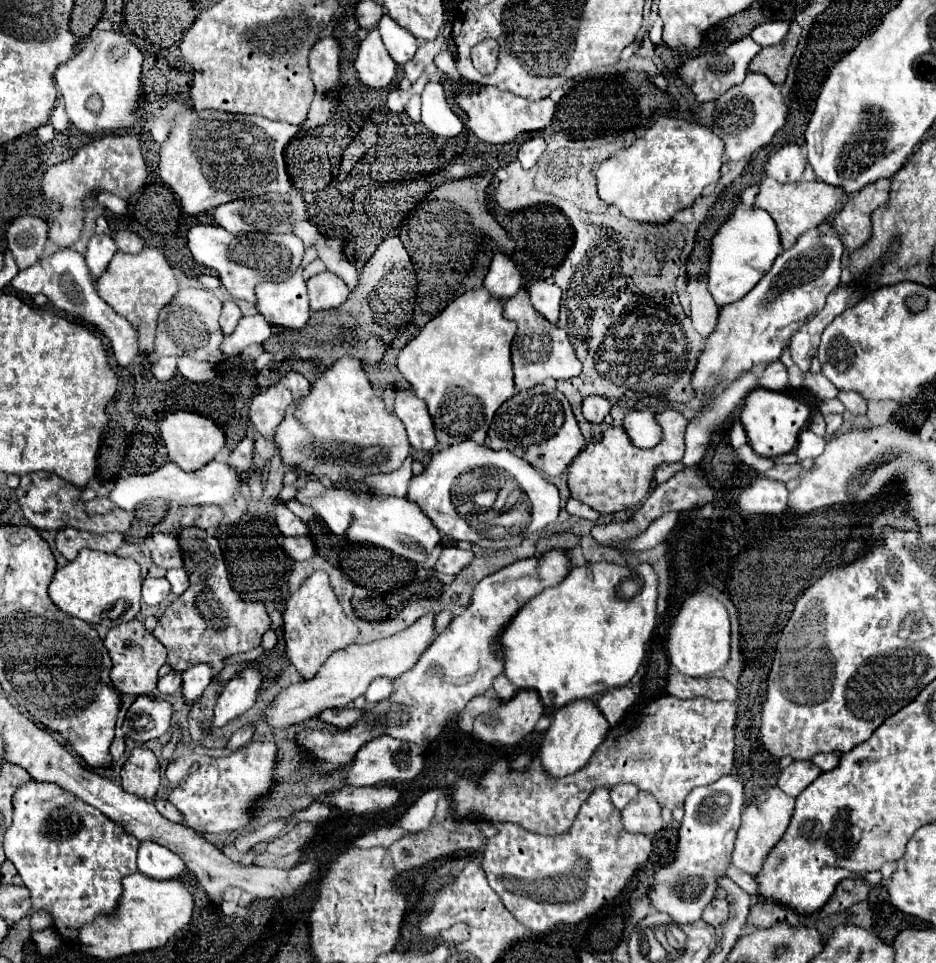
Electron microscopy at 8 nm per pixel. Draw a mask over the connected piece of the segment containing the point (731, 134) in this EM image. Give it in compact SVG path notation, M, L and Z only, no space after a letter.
M748 72L742 84L732 86L722 98L716 100L714 106L714 134L724 140L726 156L730 160L742 160L752 156L764 144L772 140L772 136L786 124L788 104L778 86L774 86L764 74Z

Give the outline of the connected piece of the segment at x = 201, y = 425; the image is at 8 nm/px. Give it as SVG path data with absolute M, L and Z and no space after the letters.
M188 410L166 412L166 416L160 424L160 434L162 434L162 440L168 448L170 460L188 472L202 468L204 464L214 460L216 452L224 446L224 432L220 430L220 425L210 418L204 418L204 416Z

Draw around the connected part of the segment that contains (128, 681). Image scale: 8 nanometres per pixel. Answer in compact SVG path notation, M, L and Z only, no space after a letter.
M132 620L128 624L120 624L108 632L104 638L104 646L112 658L112 670L110 670L110 680L114 688L120 694L132 694L132 696L142 696L142 694L152 694L158 682L158 670L166 662L166 650L164 646L144 628L144 622Z

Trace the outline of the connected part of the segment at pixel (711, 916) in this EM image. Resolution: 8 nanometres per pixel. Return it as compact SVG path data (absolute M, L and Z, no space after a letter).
M712 900L702 916L702 920L712 926L720 926L726 918L728 918L728 902L726 900Z

